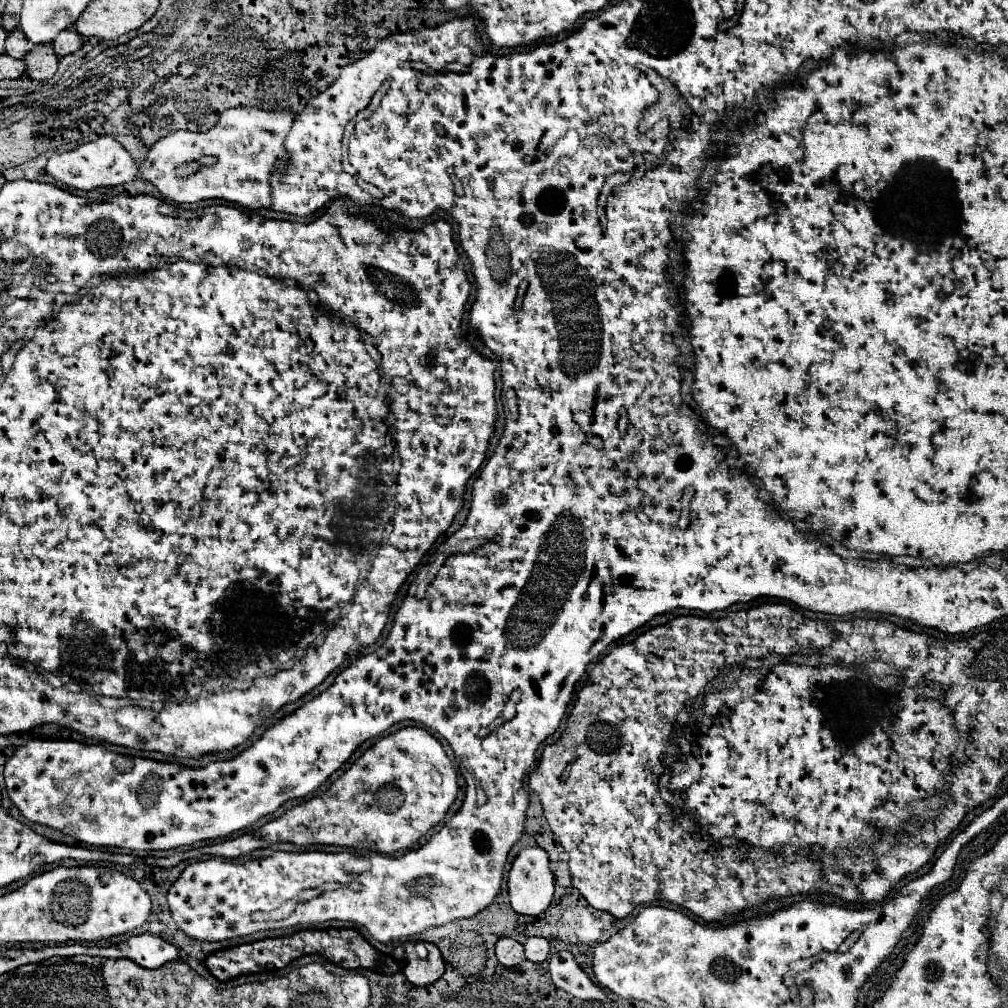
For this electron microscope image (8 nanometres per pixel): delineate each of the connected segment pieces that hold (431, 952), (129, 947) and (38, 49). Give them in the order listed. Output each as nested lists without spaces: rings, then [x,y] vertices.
[[[424,942],[426,950],[428,950],[428,958],[422,960],[418,958],[416,952],[410,952],[406,958],[406,966],[404,966],[404,976],[414,984],[414,986],[428,986],[434,984],[442,974],[444,974],[444,960],[440,950],[430,944]]]
[[[138,934],[124,940],[126,958],[138,962],[144,968],[160,968],[162,964],[178,958],[178,948],[168,940],[154,934]]]
[[[38,44],[34,46],[26,58],[26,74],[34,80],[48,80],[54,76],[56,66],[58,66],[58,56],[52,50],[50,44]]]

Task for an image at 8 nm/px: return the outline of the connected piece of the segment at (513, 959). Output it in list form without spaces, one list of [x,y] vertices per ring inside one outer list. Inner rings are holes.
[[[500,938],[496,942],[496,958],[502,966],[506,968],[514,968],[520,966],[526,956],[524,956],[524,946],[512,938]]]

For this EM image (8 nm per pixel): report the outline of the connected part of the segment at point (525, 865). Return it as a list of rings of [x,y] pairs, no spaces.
[[[524,848],[508,872],[510,904],[518,914],[542,914],[554,894],[554,874],[542,848]]]

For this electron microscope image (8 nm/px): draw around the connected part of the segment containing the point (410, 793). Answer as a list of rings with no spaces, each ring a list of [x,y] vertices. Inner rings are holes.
[[[418,726],[402,728],[380,738],[322,796],[294,806],[256,832],[224,840],[224,858],[238,858],[264,848],[264,840],[266,844],[292,842],[298,846],[334,844],[380,854],[402,852],[444,818],[456,800],[456,792],[456,770],[440,740]]]

